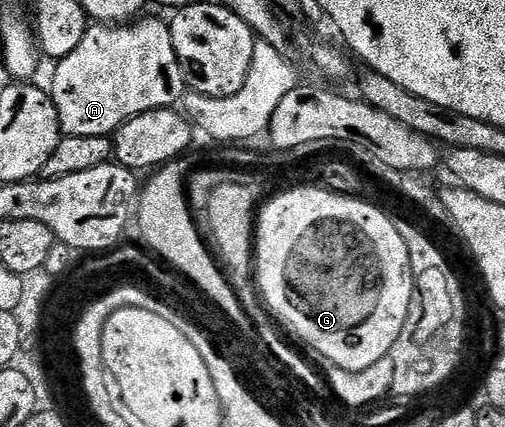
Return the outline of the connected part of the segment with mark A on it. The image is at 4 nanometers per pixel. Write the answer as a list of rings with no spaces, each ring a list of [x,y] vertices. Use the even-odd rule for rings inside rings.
[[[141,17],[124,25],[90,26],[83,41],[79,41],[73,52],[54,66],[57,68],[53,71],[51,94],[65,135],[112,136],[124,123],[131,121],[131,117],[139,117],[139,113],[173,107],[182,102],[187,84],[173,48],[168,22],[164,18],[145,18]]]

